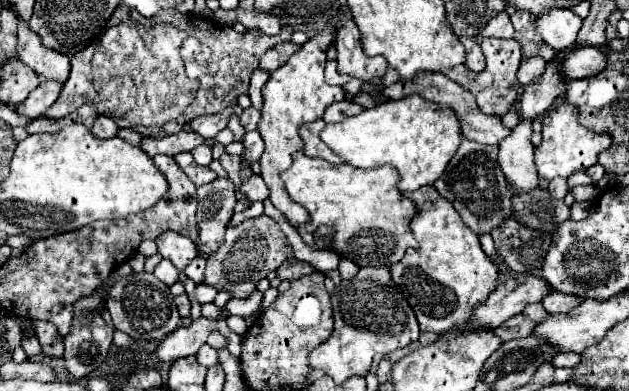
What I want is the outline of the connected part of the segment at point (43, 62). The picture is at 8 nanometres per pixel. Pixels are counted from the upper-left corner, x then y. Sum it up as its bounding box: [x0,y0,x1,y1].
[19,18,69,84]

